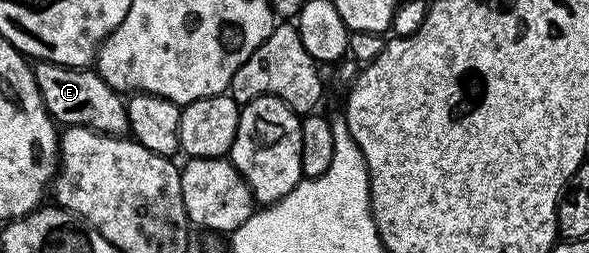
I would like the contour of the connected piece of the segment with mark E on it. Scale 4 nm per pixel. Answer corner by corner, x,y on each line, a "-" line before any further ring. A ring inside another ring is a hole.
38,62
33,65
36,86
48,114
59,125
90,128
108,136
126,136
130,131
126,100
93,67
65,68
59,64

